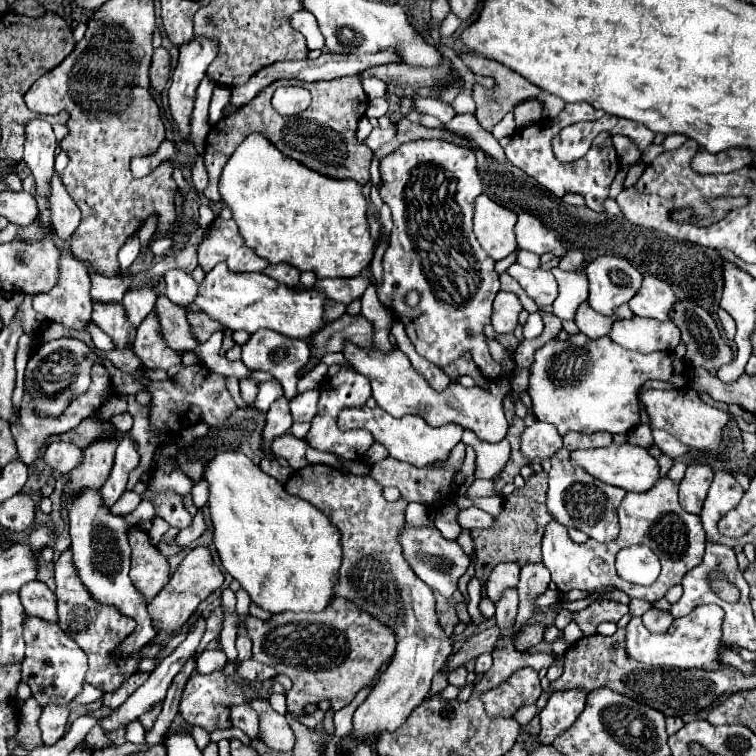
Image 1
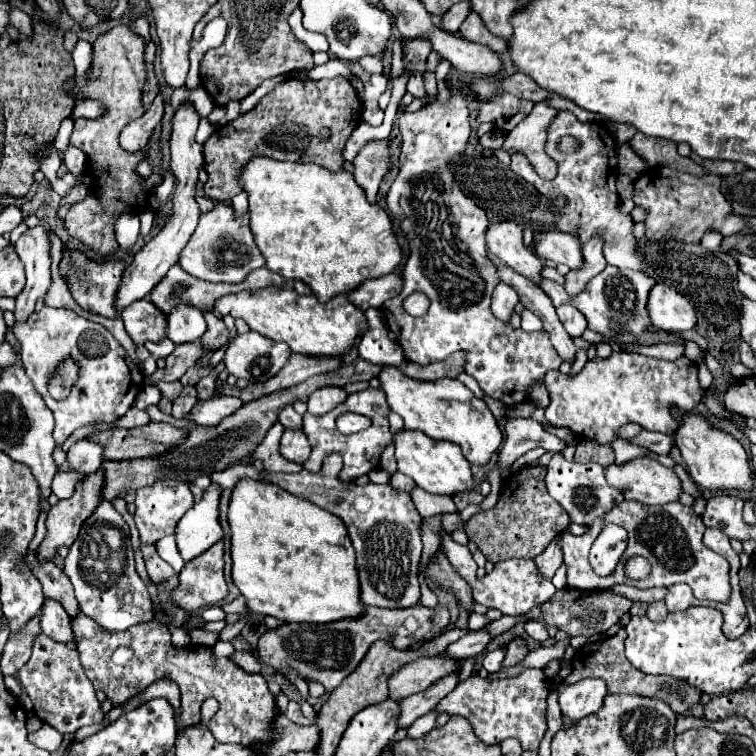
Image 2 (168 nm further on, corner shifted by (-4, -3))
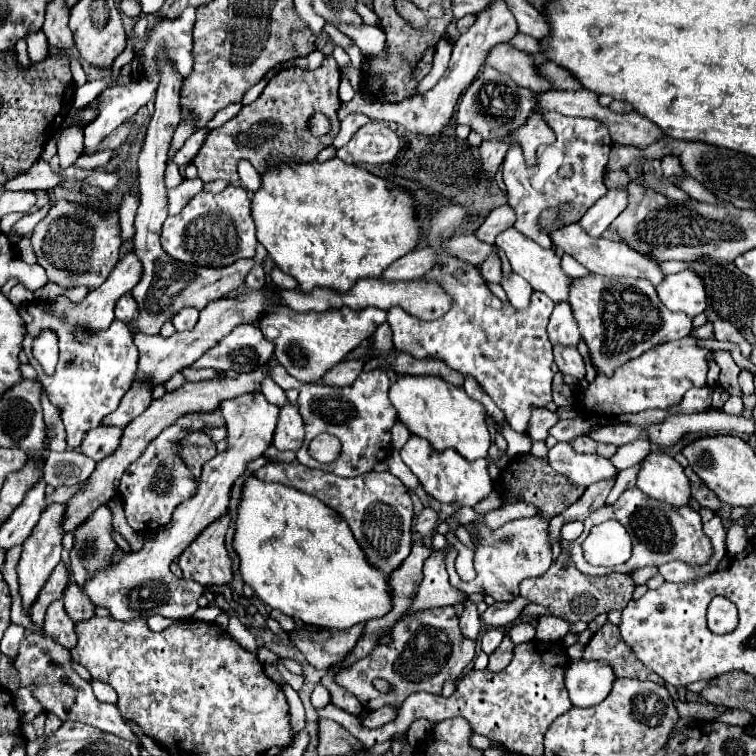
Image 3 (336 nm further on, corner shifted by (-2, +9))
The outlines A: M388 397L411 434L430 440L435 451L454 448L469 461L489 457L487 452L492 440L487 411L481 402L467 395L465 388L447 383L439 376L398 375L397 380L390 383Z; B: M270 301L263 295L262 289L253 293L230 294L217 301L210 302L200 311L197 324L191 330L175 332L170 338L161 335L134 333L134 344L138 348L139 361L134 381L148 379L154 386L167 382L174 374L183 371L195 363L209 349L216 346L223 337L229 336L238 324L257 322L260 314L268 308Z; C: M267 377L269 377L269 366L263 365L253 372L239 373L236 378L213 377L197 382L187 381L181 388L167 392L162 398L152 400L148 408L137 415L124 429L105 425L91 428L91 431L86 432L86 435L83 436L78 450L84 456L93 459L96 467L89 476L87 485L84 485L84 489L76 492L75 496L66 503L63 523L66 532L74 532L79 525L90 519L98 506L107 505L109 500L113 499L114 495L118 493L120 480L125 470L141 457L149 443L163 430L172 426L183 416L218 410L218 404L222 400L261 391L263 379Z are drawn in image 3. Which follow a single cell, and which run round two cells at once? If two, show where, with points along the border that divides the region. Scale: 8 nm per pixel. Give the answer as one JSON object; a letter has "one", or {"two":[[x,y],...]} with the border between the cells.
{"A":"one","B":"one","C":{"two":[[123,429],[118,445],[96,463]]}}

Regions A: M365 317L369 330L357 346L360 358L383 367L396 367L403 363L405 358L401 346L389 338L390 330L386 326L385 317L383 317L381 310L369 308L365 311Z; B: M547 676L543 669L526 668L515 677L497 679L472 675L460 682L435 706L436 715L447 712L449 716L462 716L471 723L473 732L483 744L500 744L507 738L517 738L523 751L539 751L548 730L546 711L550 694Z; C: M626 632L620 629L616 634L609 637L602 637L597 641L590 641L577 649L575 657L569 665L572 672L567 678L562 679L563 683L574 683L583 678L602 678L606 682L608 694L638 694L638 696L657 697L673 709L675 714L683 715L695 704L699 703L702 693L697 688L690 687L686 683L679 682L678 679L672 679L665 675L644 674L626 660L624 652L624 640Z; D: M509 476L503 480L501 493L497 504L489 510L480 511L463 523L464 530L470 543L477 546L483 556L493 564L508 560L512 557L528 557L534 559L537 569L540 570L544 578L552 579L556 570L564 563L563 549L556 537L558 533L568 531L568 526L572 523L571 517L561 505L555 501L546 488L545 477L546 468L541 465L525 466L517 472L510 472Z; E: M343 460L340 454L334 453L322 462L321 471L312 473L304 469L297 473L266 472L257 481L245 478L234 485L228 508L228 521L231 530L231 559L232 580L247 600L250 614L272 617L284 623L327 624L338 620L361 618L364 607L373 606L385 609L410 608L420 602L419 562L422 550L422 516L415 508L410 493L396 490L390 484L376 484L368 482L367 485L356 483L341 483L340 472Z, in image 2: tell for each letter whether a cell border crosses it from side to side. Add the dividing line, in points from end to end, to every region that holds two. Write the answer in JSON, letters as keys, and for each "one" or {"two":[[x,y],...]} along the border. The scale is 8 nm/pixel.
{"A":"one","B":"one","C":"one","D":{"two":[[555,539],[552,539],[534,559]]},"E":{"two":[[261,478],[330,511],[344,524],[355,553],[359,597],[364,606]]}}

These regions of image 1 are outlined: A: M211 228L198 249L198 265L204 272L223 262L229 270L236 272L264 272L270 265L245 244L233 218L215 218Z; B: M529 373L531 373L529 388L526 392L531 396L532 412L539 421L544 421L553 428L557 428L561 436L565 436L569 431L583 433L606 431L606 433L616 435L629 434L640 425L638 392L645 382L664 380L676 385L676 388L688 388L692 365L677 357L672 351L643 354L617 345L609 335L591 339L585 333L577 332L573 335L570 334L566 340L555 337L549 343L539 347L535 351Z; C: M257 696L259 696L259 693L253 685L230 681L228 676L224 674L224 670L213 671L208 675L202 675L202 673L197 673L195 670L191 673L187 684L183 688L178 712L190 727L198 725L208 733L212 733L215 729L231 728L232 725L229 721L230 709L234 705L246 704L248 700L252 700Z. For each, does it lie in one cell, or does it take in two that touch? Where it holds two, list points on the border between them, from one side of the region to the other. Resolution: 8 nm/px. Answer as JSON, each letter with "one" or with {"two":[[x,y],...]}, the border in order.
{"A":"one","B":"one","C":"one"}

